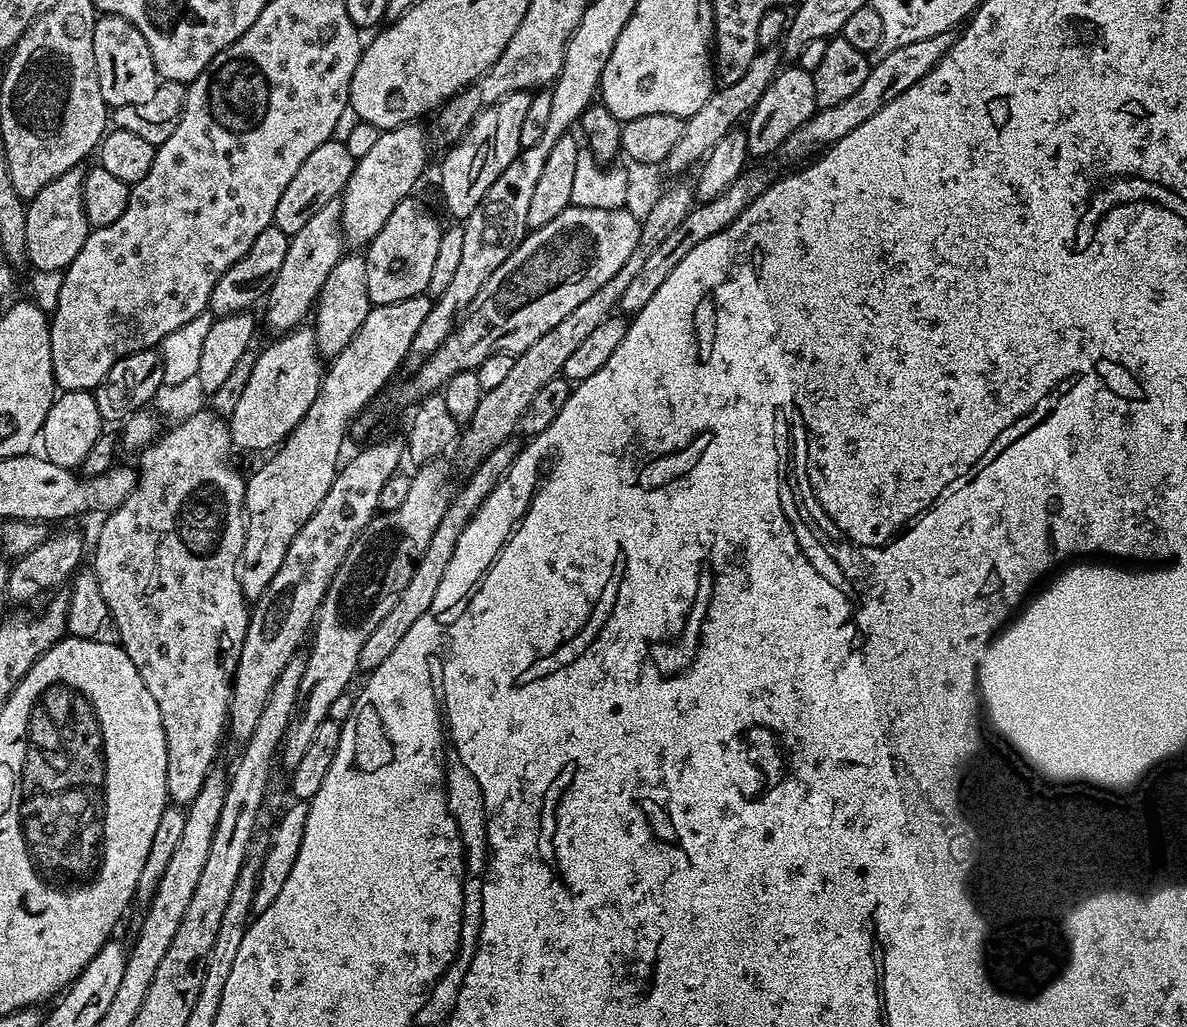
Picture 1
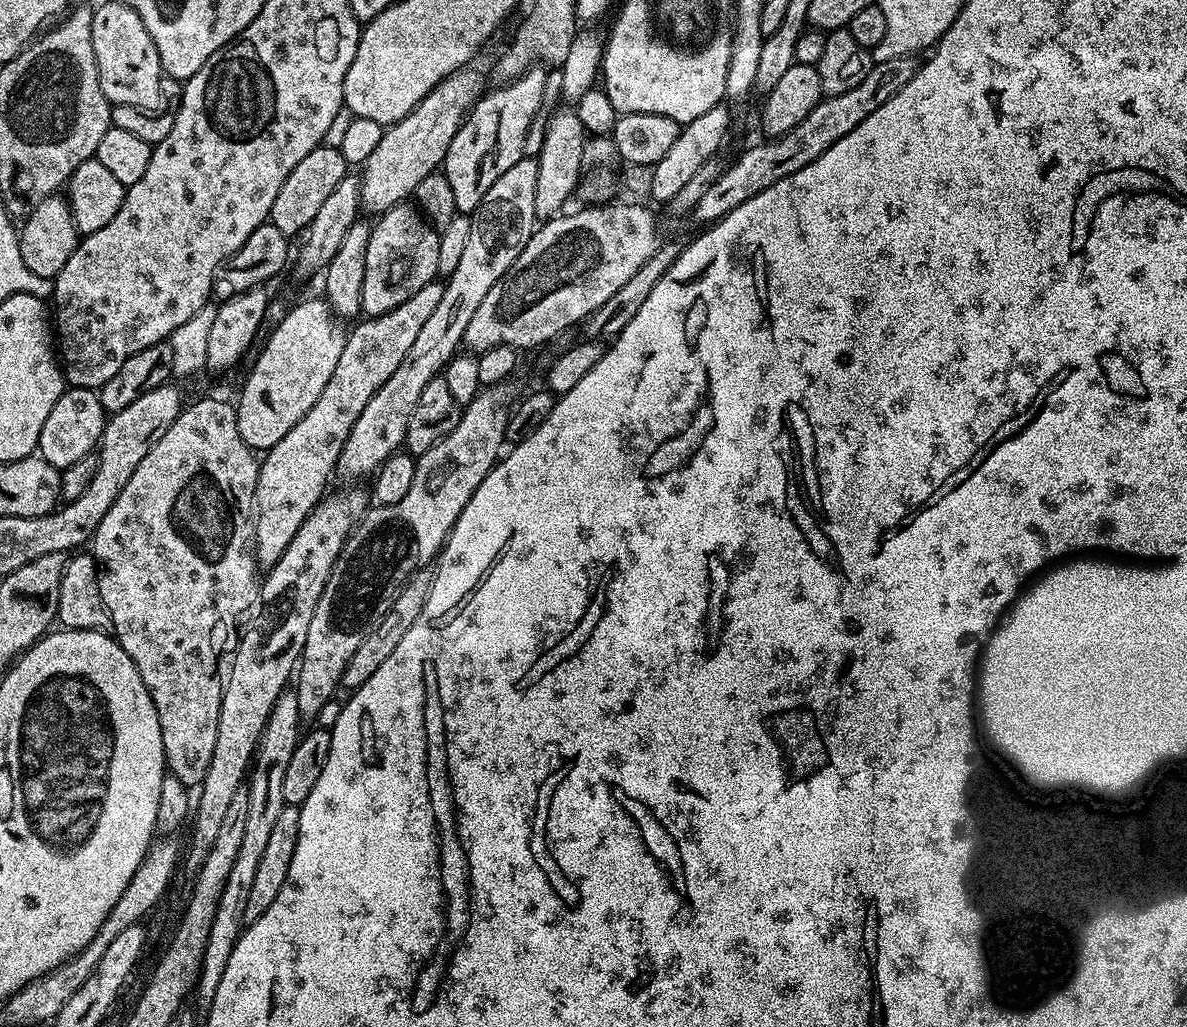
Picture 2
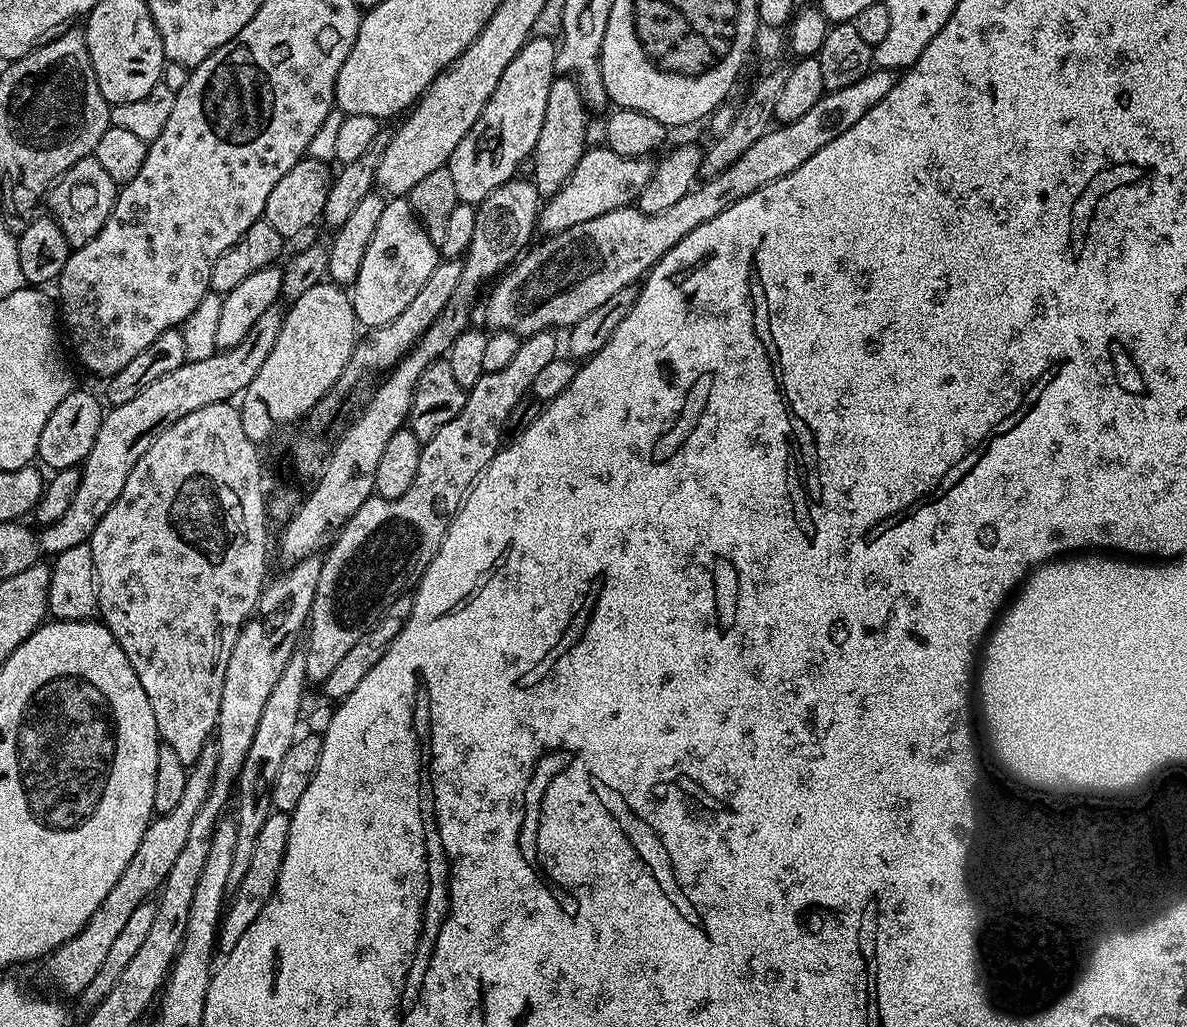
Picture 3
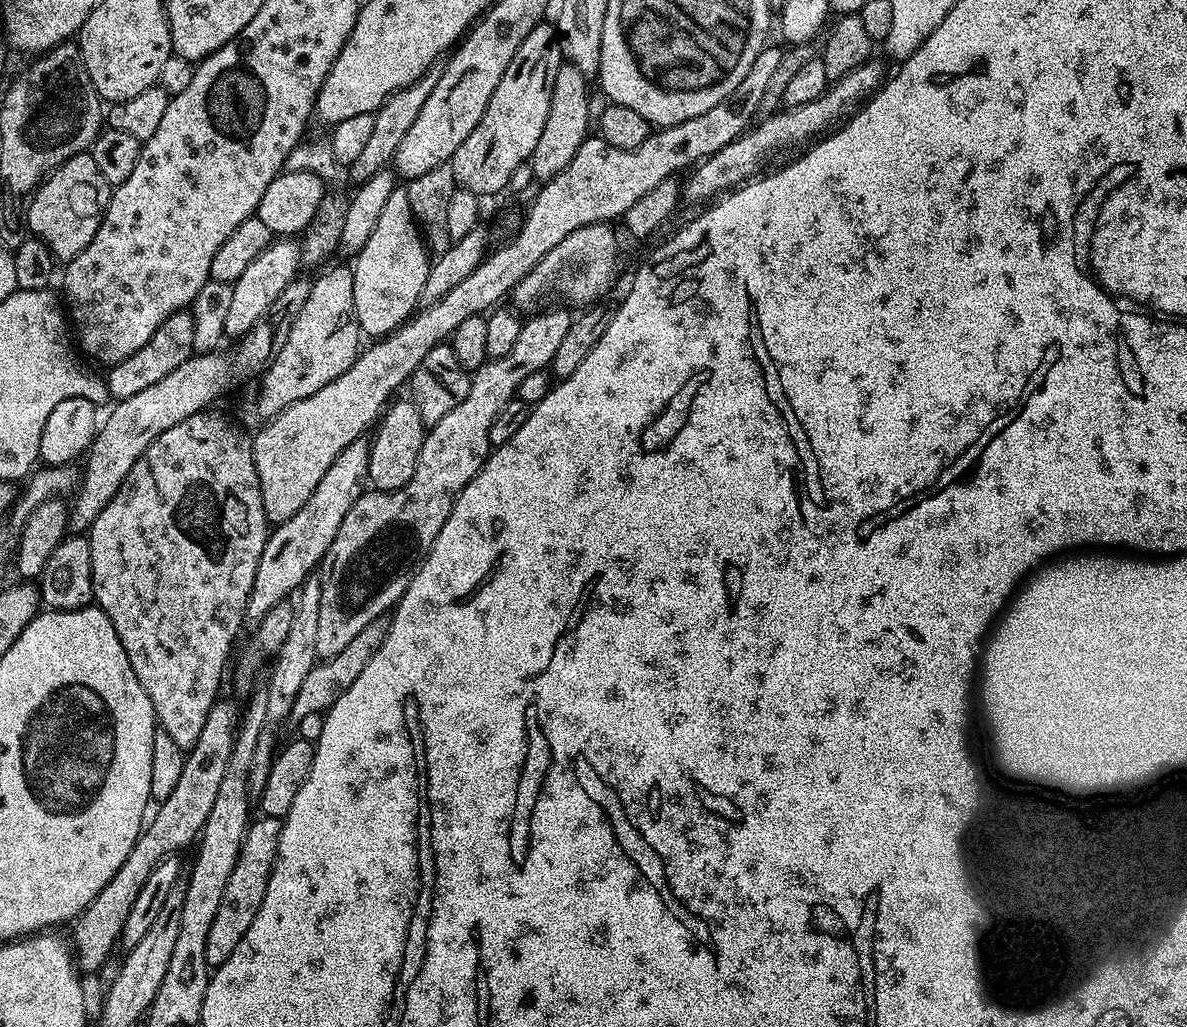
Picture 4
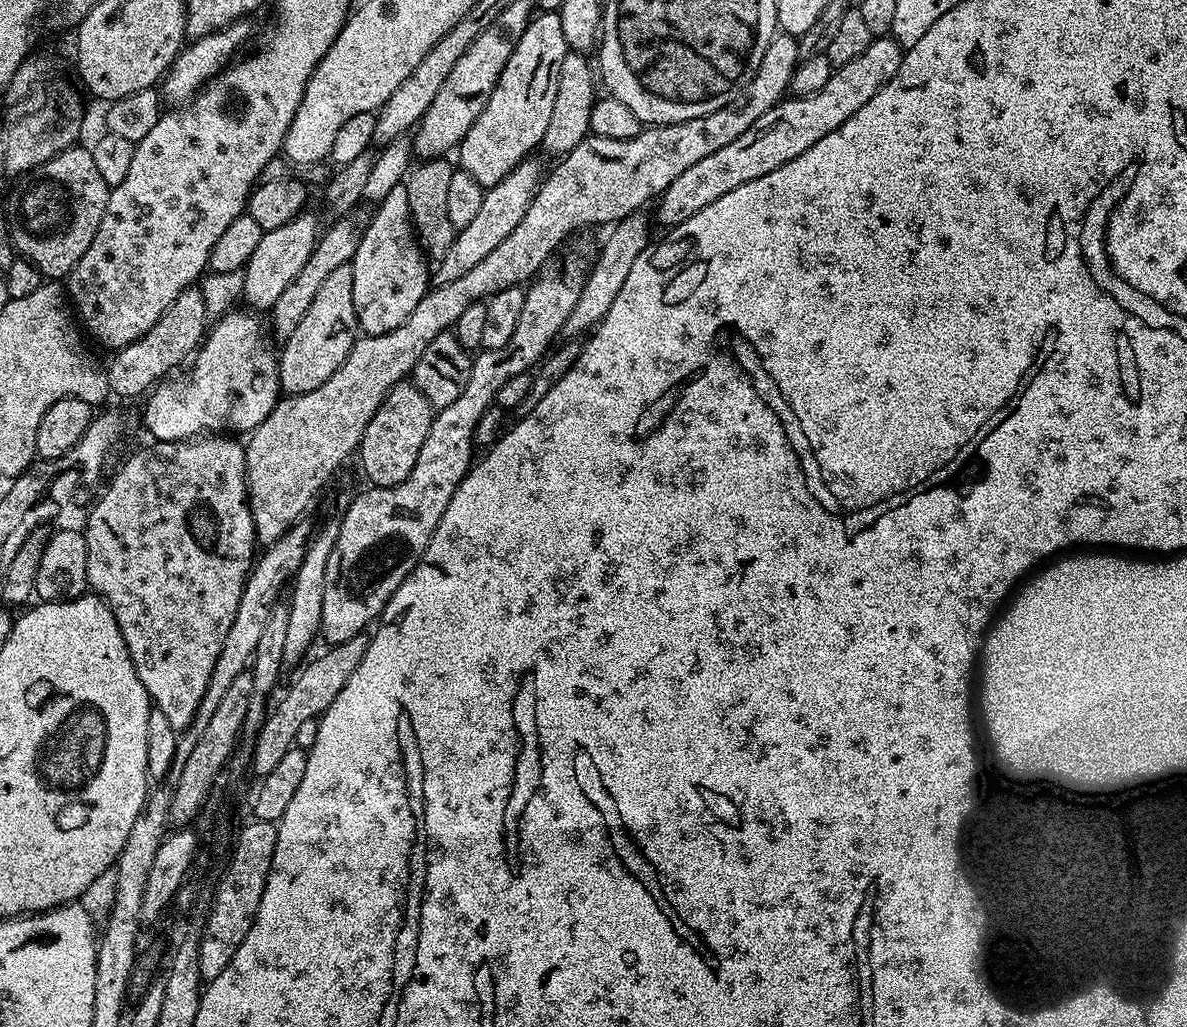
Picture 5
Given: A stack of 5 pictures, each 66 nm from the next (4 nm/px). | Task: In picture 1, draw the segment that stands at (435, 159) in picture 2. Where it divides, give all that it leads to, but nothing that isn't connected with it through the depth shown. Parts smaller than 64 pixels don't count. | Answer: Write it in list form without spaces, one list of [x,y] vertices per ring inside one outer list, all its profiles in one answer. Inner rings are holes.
[[[409,122],[381,131],[378,142],[362,159],[356,161],[350,182],[344,187],[340,200],[340,227],[345,241],[367,246],[386,226],[386,218],[394,214],[398,202],[409,199],[428,164],[428,140],[421,125]]]

